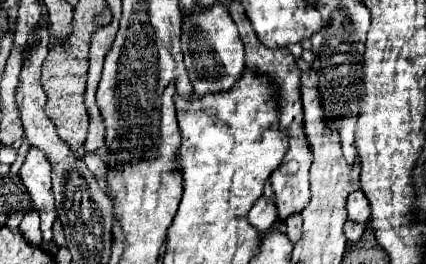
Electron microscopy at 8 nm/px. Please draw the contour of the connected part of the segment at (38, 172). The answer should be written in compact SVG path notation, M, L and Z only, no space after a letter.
M34 147L28 149L26 159L20 167L20 177L32 197L36 211L40 213L43 244L53 243L52 223L56 219L56 207L54 207L54 193L52 193L52 181L50 181L50 163L40 149L34 149Z

